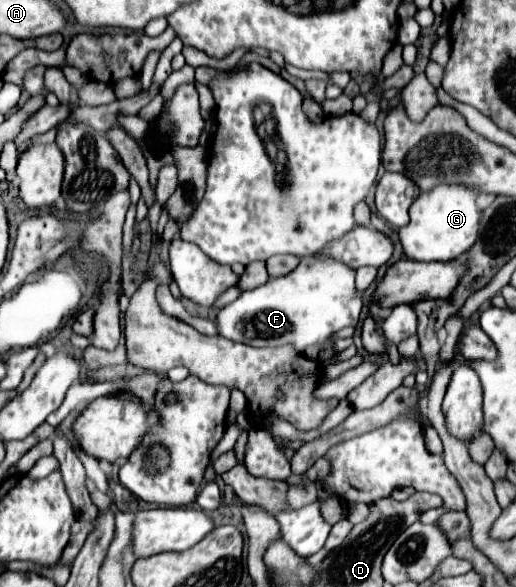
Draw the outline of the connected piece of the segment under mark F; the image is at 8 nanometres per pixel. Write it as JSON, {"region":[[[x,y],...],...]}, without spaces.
{"region":[[[301,258],[301,264],[287,276],[273,278],[259,288],[243,292],[235,302],[219,310],[217,332],[223,338],[249,346],[291,344],[299,352],[307,346],[321,346],[323,336],[345,326],[355,326],[361,312],[361,292],[355,290],[355,270],[335,260]]]}

